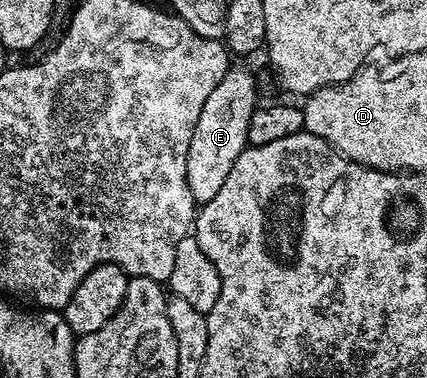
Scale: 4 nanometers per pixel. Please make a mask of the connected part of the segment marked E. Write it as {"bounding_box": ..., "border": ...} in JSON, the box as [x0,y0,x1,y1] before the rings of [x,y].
{"bounding_box":[187,66,258,204],"border":[[[230,66],[223,81],[207,96],[203,113],[199,113],[199,121],[195,121],[195,133],[191,133],[191,149],[187,149],[187,185],[194,204],[211,201],[223,181],[227,181],[231,165],[235,165],[239,153],[243,153],[248,144],[247,125],[251,125],[251,113],[258,106],[256,77],[245,67]]]}

